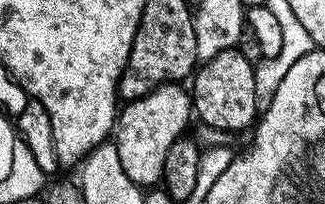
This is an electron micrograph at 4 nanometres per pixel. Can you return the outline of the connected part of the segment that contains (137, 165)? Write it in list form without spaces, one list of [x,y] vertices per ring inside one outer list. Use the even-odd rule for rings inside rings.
[[[178,84],[158,86],[152,92],[125,103],[116,115],[116,133],[112,141],[120,152],[120,168],[128,180],[140,188],[158,186],[162,181],[162,165],[168,148],[177,138],[183,137],[186,125],[192,122],[192,98]],[[118,134],[118,135],[117,135]]]

